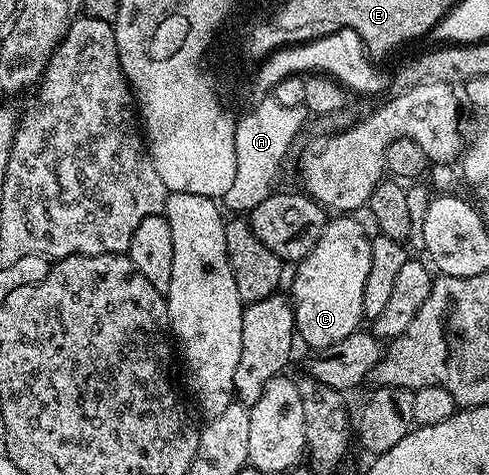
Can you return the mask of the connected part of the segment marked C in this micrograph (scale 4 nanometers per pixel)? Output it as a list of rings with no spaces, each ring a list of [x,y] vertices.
[[[335,214],[326,221],[316,244],[306,257],[298,261],[295,281],[291,284],[289,300],[295,313],[295,331],[300,341],[308,344],[308,349],[333,346],[333,342],[341,342],[341,338],[349,338],[349,334],[360,331],[364,323],[361,294],[365,292],[365,278],[369,278],[369,258],[371,257],[371,236],[355,221],[351,214]]]

